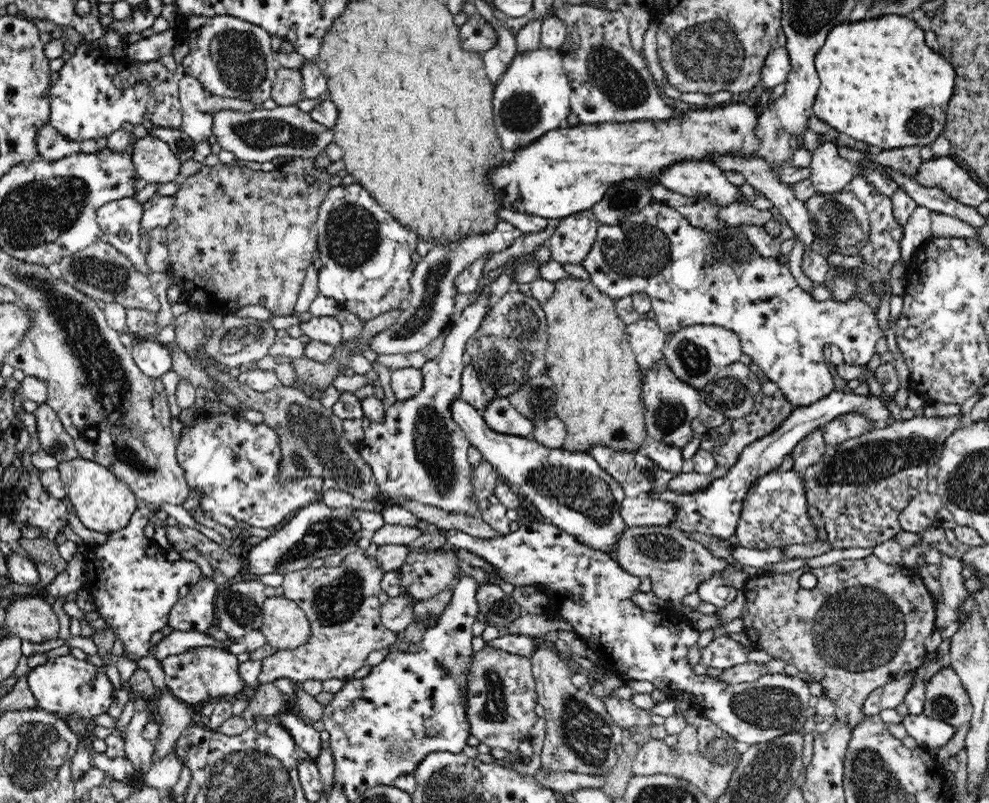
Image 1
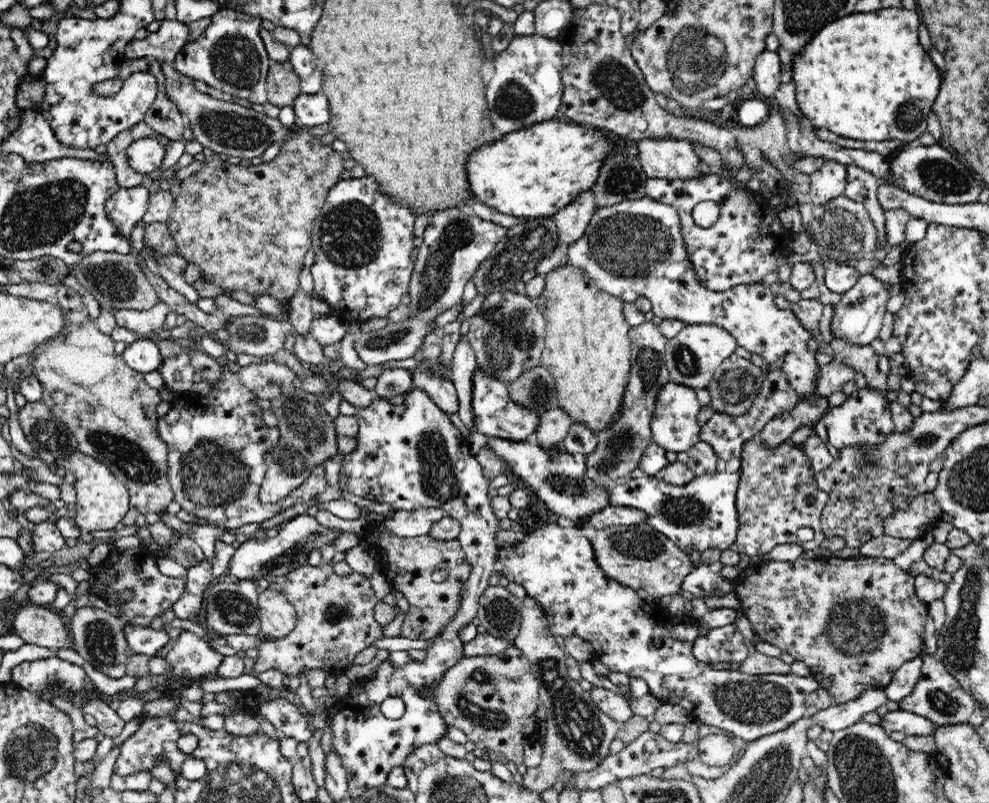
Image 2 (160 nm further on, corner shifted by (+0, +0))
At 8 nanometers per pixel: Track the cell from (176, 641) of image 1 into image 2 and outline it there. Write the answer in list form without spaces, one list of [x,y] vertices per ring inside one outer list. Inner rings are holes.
[[[126,626],[125,637],[131,652],[151,657],[170,640],[166,630],[152,630],[149,626]]]

